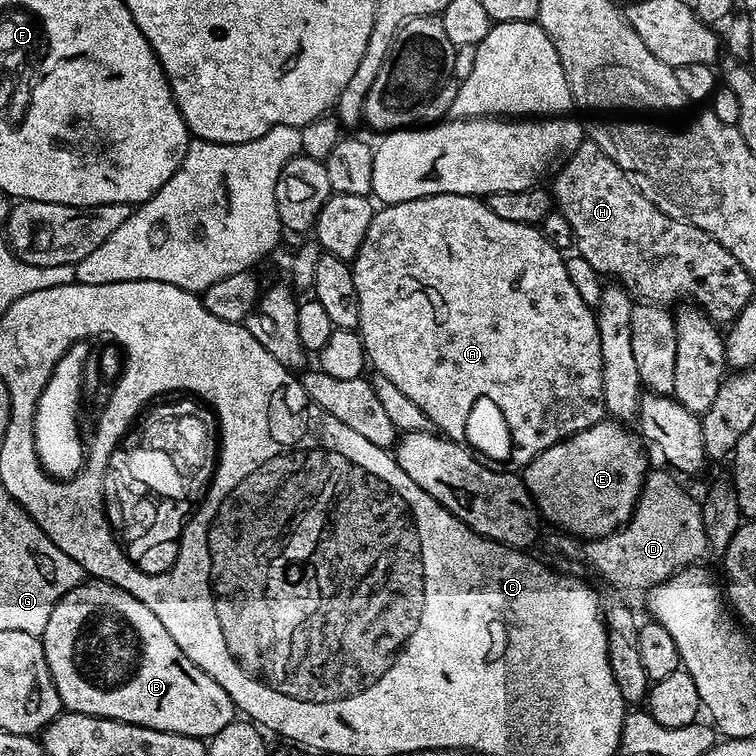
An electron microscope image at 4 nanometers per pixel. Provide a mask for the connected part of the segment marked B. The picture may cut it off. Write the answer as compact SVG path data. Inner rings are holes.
M85 579L64 595L54 610L50 610L42 639L51 687L60 695L61 705L69 712L201 738L218 734L222 726L237 719L238 709L226 690L182 654L166 626L158 622L158 614L154 614L146 602L138 602L134 594L106 580Z

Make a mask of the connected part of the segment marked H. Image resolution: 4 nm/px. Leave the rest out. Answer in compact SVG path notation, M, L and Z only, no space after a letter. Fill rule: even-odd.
M585 138L572 157L559 165L555 176L556 181L550 184L552 199L566 222L570 222L575 251L586 258L586 262L590 262L601 277L618 282L637 301L661 306L691 302L717 325L724 326L735 320L754 298L754 278L740 265L738 258L734 258L734 254L722 246L722 242L698 226L685 224L682 220L671 220L666 213L658 210L658 206L644 197L635 183L594 141Z

